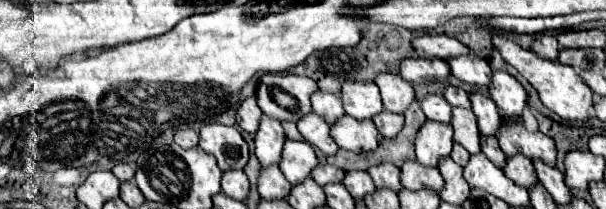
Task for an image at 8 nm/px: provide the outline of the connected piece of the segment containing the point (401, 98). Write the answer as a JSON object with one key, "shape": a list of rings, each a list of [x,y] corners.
{"shape":[[[378,74],[374,78],[374,84],[380,88],[384,108],[390,112],[404,112],[410,102],[414,102],[414,90],[412,84],[402,80],[402,76],[396,74]]]}

